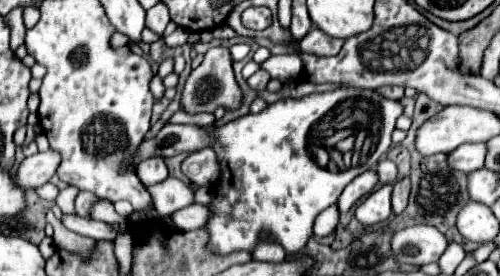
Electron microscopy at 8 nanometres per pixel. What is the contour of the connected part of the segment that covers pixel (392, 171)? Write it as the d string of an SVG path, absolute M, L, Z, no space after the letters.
M382 160L376 164L376 172L380 176L382 184L394 184L398 180L398 168L394 162L390 160Z

